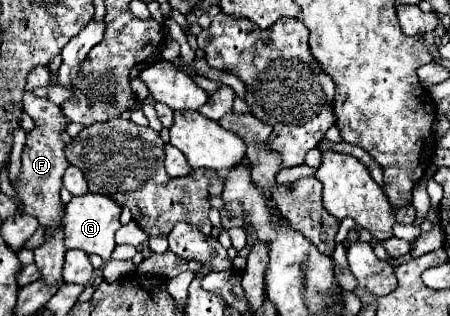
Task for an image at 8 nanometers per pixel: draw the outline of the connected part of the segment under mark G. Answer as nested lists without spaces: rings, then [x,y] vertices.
[[[91,192],[83,196],[73,196],[71,202],[65,206],[65,214],[63,214],[65,246],[79,248],[87,254],[97,254],[103,260],[109,260],[115,248],[115,232],[121,228],[119,216],[121,216],[121,208],[109,196],[91,194]]]

